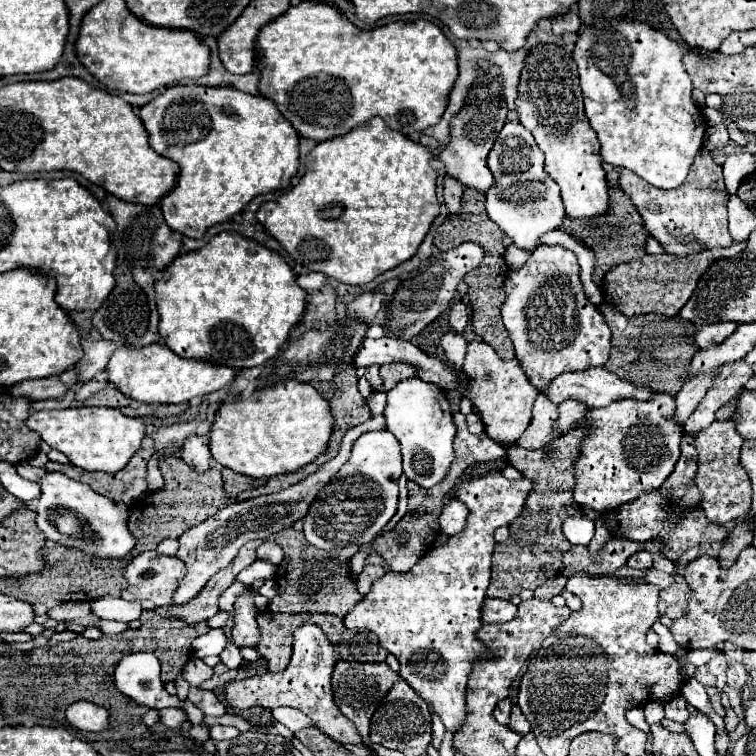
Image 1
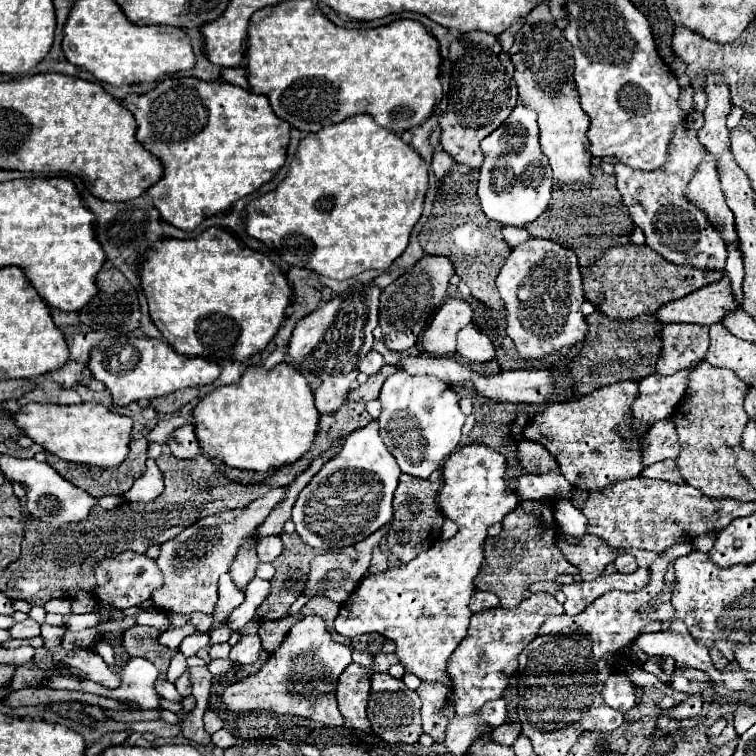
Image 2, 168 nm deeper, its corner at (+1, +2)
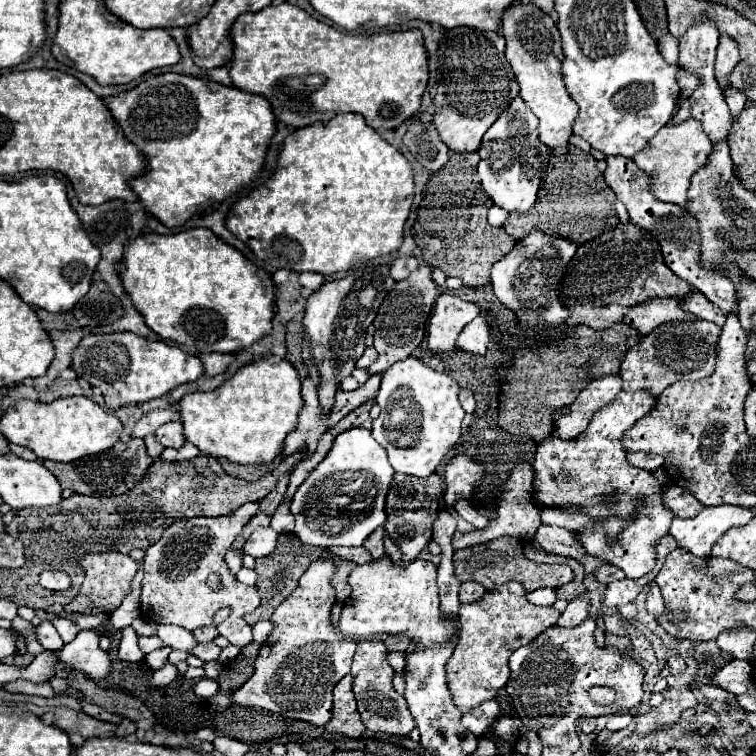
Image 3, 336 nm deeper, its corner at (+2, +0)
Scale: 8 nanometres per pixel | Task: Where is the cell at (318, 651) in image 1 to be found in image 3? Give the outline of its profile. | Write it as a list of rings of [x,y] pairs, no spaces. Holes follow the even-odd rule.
[[[315,561],[301,575],[297,589],[273,611],[269,621],[275,629],[261,645],[253,675],[233,693],[237,705],[265,709],[319,727],[331,719],[333,687],[351,671],[355,653],[355,643],[337,635],[331,625],[335,589],[329,581],[333,573],[335,565],[331,561]]]

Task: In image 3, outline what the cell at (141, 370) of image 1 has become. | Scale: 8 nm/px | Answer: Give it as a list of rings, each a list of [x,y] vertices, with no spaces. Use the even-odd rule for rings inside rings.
[[[135,333],[85,335],[71,353],[71,369],[89,381],[91,387],[101,389],[109,409],[157,399],[177,385],[195,381],[203,375],[203,365],[197,355],[189,355],[163,341],[149,341]]]

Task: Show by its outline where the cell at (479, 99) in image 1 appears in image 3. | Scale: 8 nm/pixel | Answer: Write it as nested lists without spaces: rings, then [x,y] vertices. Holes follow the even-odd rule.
[[[455,27],[445,31],[439,41],[439,69],[437,69],[437,93],[433,97],[435,113],[433,125],[437,127],[441,139],[449,145],[449,149],[457,153],[477,151],[481,145],[483,133],[493,125],[495,117],[517,97],[519,83],[515,81],[513,69],[505,59],[505,39],[497,31],[479,31],[471,27]]]

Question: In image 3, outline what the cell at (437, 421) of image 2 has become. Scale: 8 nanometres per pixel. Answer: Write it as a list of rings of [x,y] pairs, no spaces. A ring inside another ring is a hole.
[[[407,357],[405,361],[391,365],[383,373],[381,389],[377,393],[377,405],[381,407],[381,415],[373,421],[371,431],[373,431],[373,437],[385,447],[389,455],[389,463],[397,473],[407,473],[415,477],[429,477],[431,473],[435,473],[445,453],[461,437],[461,421],[465,417],[465,411],[459,405],[457,393],[459,393],[459,385],[453,377],[449,377],[447,373],[433,371],[431,367],[427,367],[423,361],[415,357]]]

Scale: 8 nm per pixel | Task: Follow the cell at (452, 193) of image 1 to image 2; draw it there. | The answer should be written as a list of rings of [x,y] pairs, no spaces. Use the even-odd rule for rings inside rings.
[[[436,151],[436,153],[434,153],[432,171],[434,171],[434,175],[438,177],[438,181],[442,181],[444,177],[448,177],[452,165],[454,165],[454,161],[452,161],[452,157],[450,157],[448,153],[444,153],[444,151]]]

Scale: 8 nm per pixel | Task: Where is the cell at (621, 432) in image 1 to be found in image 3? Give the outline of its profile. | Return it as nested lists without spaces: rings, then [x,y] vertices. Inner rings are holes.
[[[603,375],[591,381],[573,401],[569,413],[565,413],[555,421],[555,429],[553,429],[555,437],[573,439],[579,433],[583,433],[583,429],[587,429],[589,425],[591,413],[607,405],[619,391],[621,391],[619,375]]]

